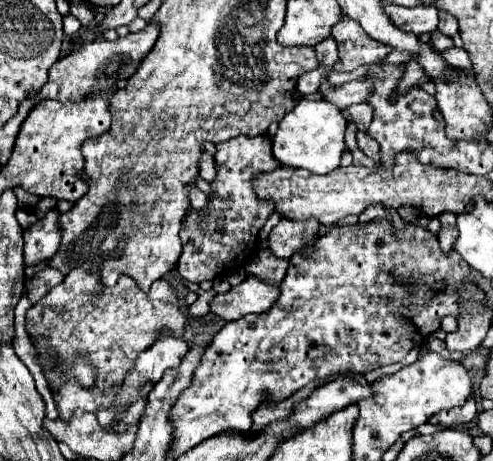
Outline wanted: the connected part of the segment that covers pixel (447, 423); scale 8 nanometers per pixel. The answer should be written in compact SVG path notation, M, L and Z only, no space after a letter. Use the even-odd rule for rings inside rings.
M471 397L465 405L461 407L453 407L453 409L447 409L447 411L441 411L437 413L431 423L433 425L443 425L443 427L461 427L461 425L467 425L469 421L473 421L473 417L477 415L477 403L475 399Z

